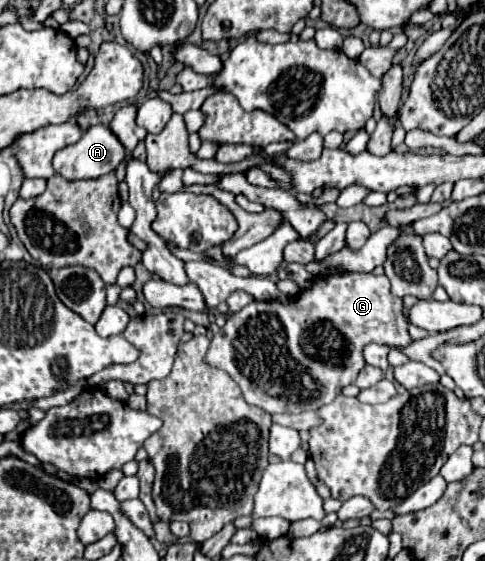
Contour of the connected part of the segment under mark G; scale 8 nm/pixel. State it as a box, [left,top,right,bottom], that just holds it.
[205,273,413,413]

